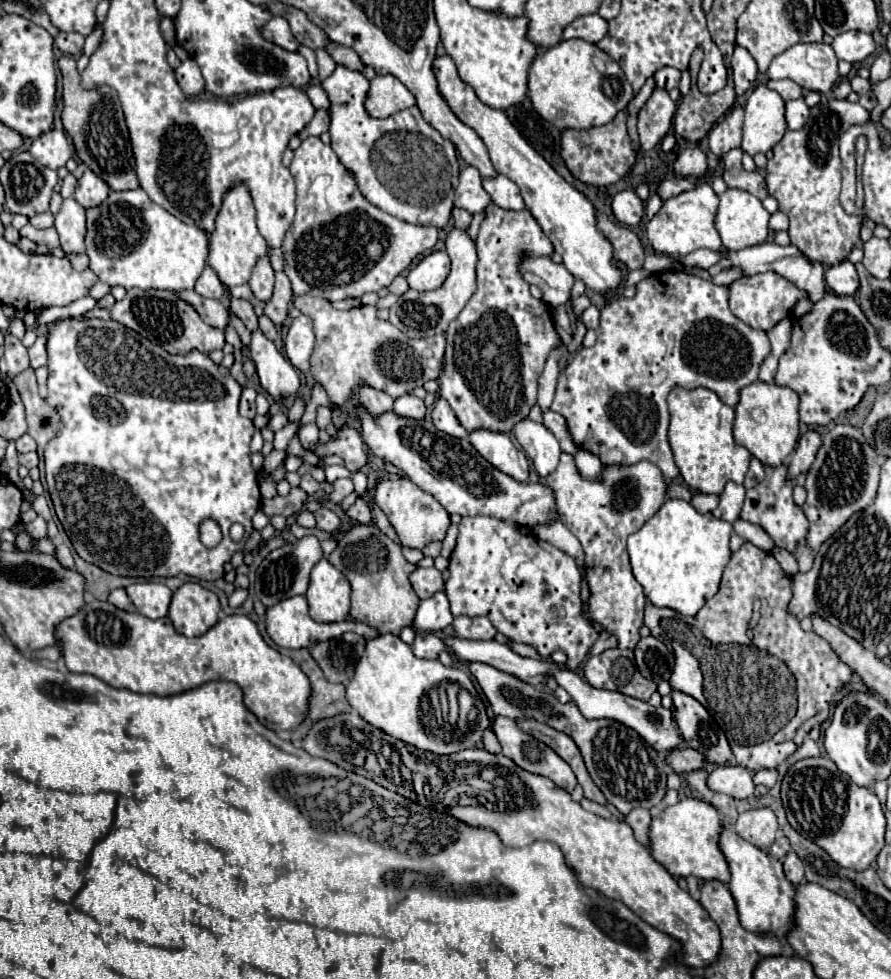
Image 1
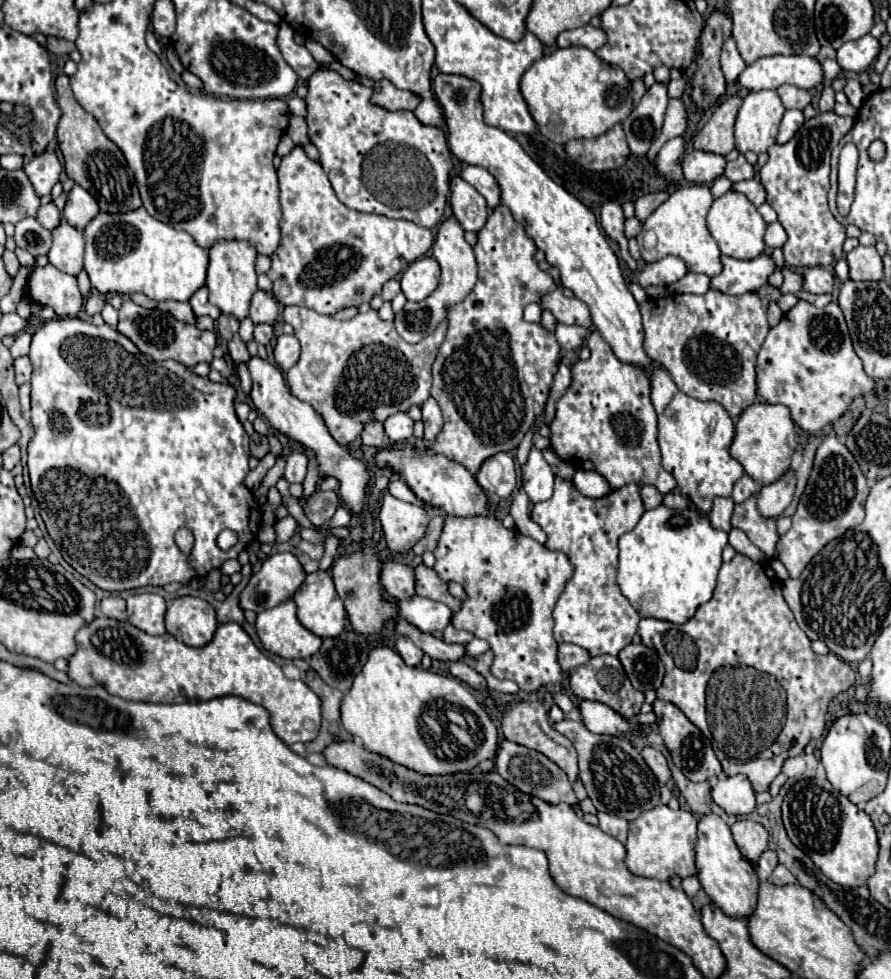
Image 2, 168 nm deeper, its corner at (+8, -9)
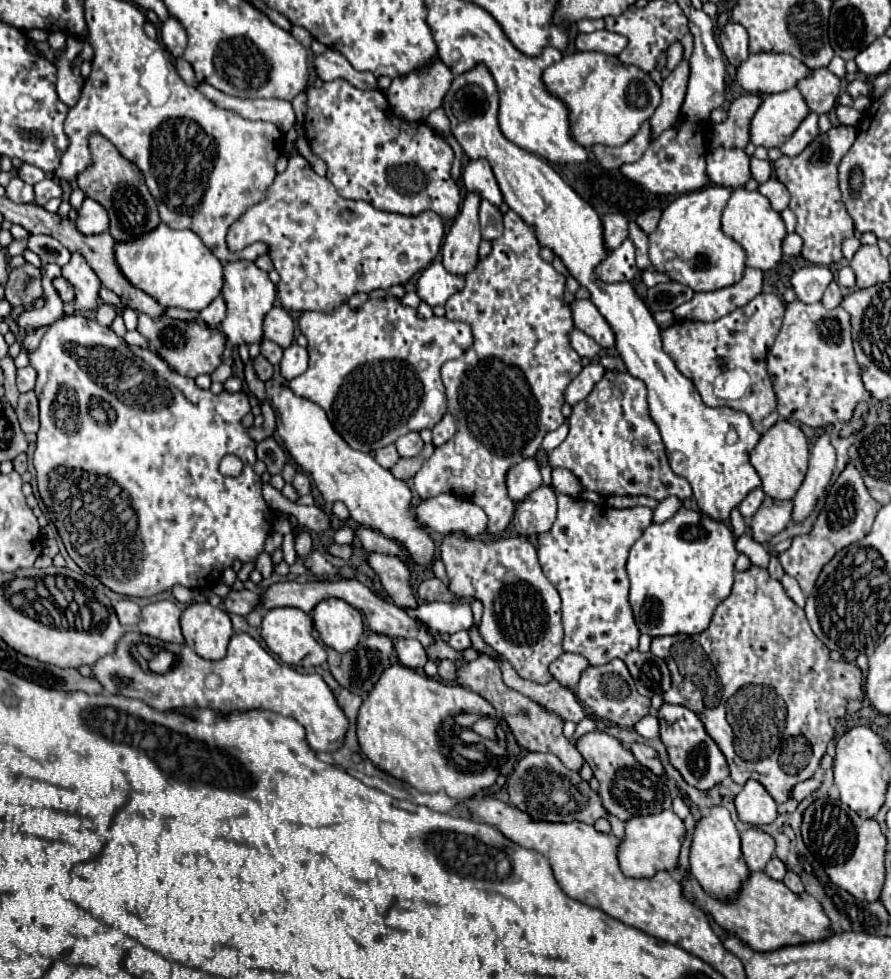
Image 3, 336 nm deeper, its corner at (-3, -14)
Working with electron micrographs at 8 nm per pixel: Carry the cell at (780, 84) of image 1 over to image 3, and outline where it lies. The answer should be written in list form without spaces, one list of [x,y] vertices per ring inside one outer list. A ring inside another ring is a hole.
[[[816,68],[802,78],[802,82],[798,82],[798,88],[812,112],[826,114],[834,108],[840,94],[840,78],[828,68]]]

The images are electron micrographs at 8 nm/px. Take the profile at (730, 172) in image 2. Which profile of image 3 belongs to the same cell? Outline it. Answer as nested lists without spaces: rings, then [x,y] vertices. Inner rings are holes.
[[[752,158],[750,170],[752,170],[752,178],[756,178],[758,182],[766,182],[772,176],[772,162],[770,160]]]

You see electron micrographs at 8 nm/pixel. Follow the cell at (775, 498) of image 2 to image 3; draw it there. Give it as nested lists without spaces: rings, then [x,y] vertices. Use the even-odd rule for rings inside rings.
[[[764,498],[762,506],[758,508],[758,512],[750,520],[750,532],[752,532],[754,542],[760,542],[760,544],[770,542],[772,536],[764,536],[764,532],[766,534],[782,532],[790,522],[790,514],[792,514],[790,500]]]

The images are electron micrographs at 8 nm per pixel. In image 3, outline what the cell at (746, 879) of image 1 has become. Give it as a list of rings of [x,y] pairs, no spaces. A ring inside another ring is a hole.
[[[714,806],[708,816],[702,816],[696,822],[690,846],[690,872],[708,894],[720,900],[734,898],[738,886],[742,886],[742,882],[750,876],[740,854],[740,834],[730,818],[730,812],[724,806]]]

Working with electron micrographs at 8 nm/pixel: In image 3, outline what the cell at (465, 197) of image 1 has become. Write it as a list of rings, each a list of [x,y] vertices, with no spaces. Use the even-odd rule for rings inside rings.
[[[482,200],[480,204],[480,226],[482,226],[482,238],[488,242],[502,236],[502,212],[486,200]]]

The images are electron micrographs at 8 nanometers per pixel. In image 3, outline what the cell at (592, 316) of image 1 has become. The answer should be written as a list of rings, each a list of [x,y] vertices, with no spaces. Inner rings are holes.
[[[578,328],[572,330],[572,334],[570,334],[570,344],[572,344],[572,348],[574,348],[580,356],[586,356],[586,358],[590,358],[590,360],[594,360],[594,358],[600,354],[600,346],[598,346],[588,334],[584,334],[584,332],[578,330]]]

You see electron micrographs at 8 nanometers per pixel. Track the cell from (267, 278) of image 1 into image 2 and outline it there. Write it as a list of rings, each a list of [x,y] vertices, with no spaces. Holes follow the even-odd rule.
[[[257,289],[251,297],[251,307],[249,307],[249,317],[251,321],[257,325],[257,323],[269,323],[273,325],[275,319],[277,319],[277,303],[271,295],[267,295],[265,291]]]

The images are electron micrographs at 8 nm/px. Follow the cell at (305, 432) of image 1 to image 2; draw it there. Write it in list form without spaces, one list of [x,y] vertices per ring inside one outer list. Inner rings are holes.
[[[293,451],[287,457],[287,467],[285,467],[285,479],[289,483],[303,483],[305,473],[307,473],[307,455],[303,451]]]

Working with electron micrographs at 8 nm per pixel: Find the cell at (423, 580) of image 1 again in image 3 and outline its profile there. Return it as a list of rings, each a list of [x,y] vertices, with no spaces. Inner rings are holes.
[[[370,552],[368,566],[380,576],[384,590],[388,592],[388,596],[394,600],[396,606],[400,606],[404,610],[418,606],[418,600],[410,586],[410,572],[400,558],[392,556],[392,554]]]

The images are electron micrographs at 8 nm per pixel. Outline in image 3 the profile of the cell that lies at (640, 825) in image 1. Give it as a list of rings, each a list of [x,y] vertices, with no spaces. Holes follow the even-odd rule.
[[[530,752],[522,756],[508,778],[508,794],[510,804],[530,814],[530,818],[538,822],[584,822],[594,824],[598,818],[606,818],[612,826],[612,833],[624,838],[624,822],[610,816],[602,806],[600,794],[590,788],[590,784],[574,770],[568,770],[556,756],[552,754],[536,754]]]

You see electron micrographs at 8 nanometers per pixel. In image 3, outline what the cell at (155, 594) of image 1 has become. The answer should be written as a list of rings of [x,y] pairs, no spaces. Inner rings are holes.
[[[158,600],[142,608],[138,630],[146,636],[158,638],[162,642],[182,644],[184,636],[180,630],[182,610],[172,600]]]

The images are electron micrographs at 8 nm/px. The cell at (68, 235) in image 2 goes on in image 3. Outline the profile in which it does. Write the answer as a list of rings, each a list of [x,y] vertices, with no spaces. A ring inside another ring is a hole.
[[[72,254],[70,262],[62,266],[62,276],[70,282],[74,288],[74,302],[68,302],[64,306],[66,314],[76,312],[88,312],[98,308],[98,292],[100,292],[100,280],[94,274],[94,270],[88,266],[88,262],[80,254]]]

